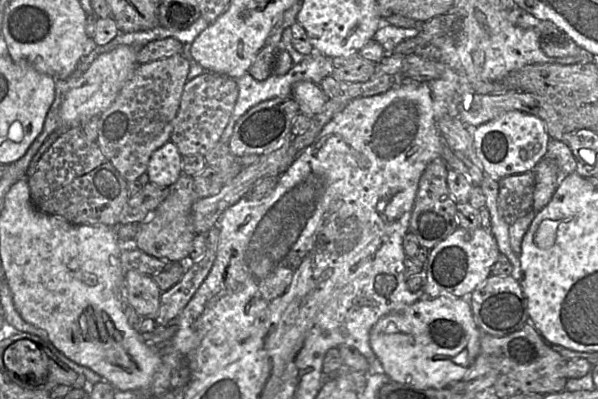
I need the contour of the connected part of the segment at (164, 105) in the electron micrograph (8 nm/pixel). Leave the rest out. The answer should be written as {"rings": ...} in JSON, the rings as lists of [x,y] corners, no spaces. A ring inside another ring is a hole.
{"rings":[[[182,54],[139,64],[110,107],[99,116],[97,143],[127,182],[145,173],[153,152],[170,140],[183,89],[189,81],[189,68],[190,61]]]}

